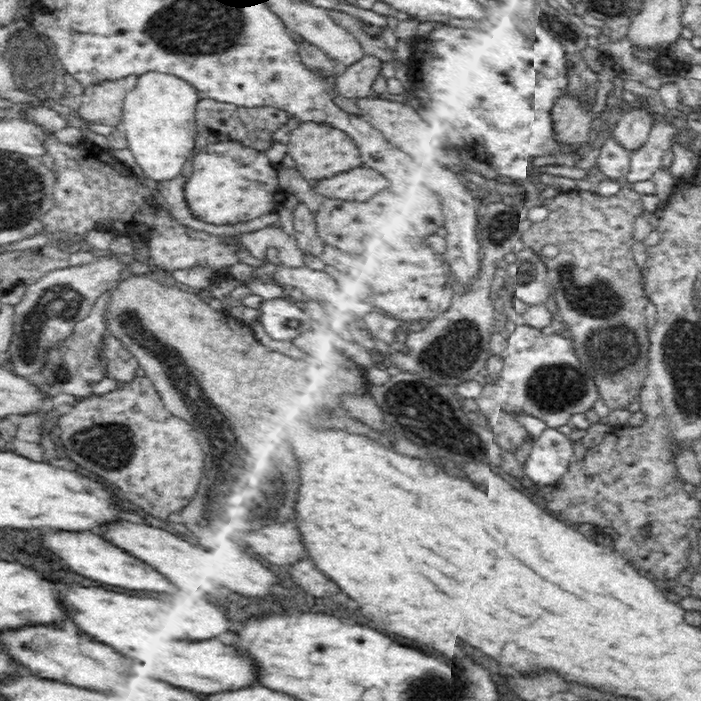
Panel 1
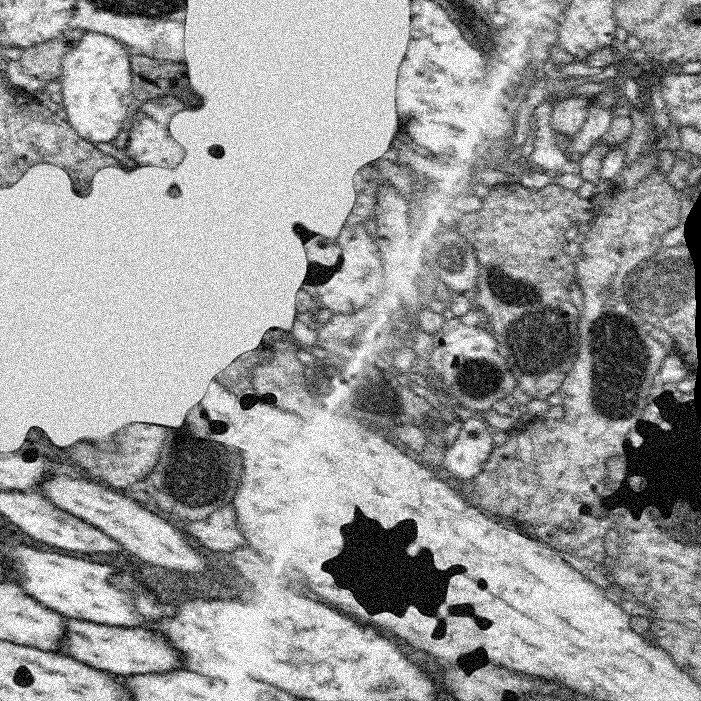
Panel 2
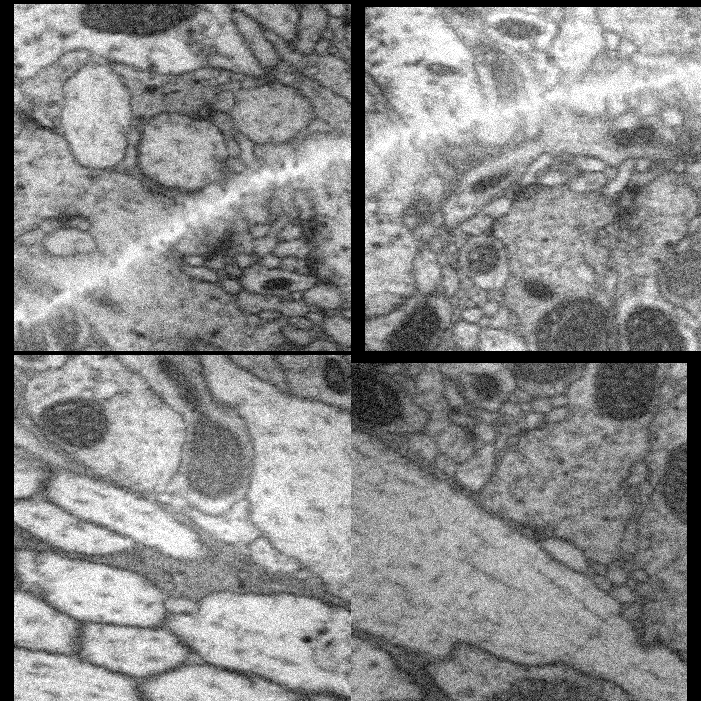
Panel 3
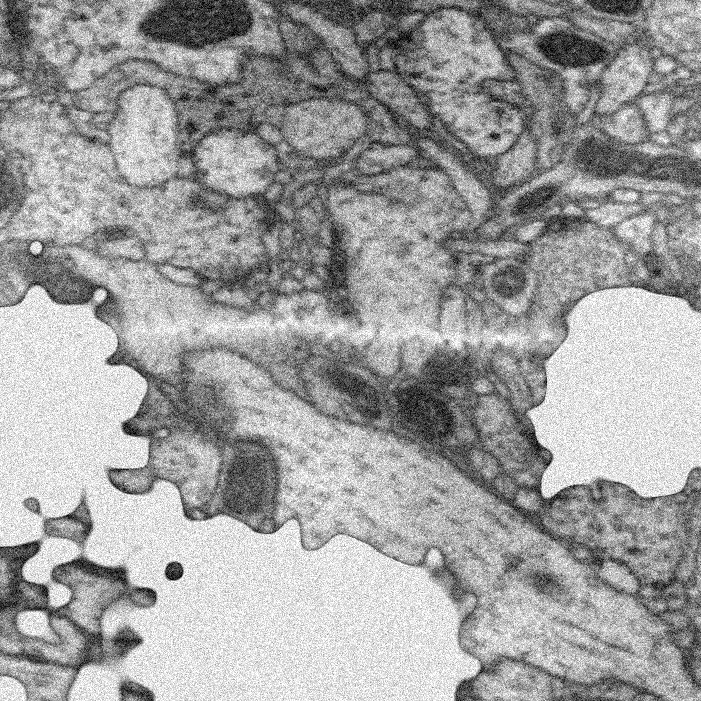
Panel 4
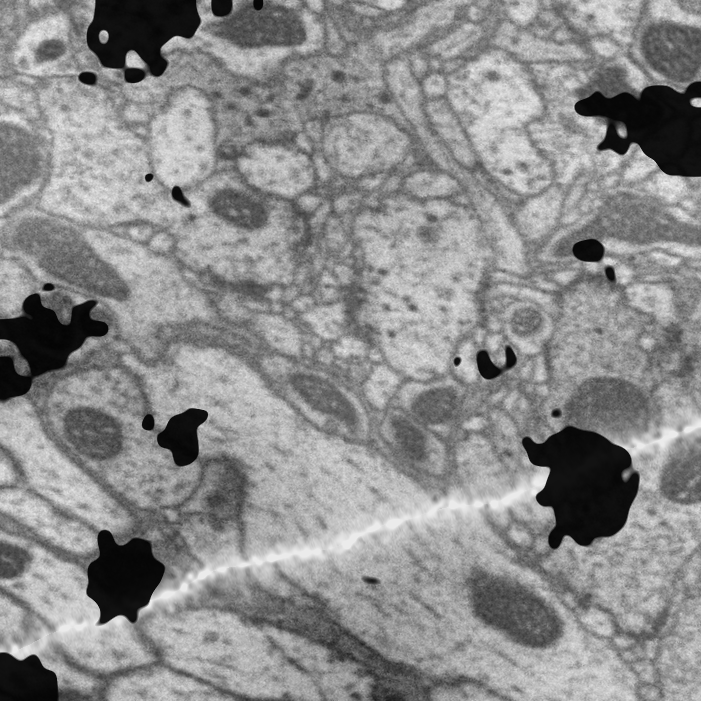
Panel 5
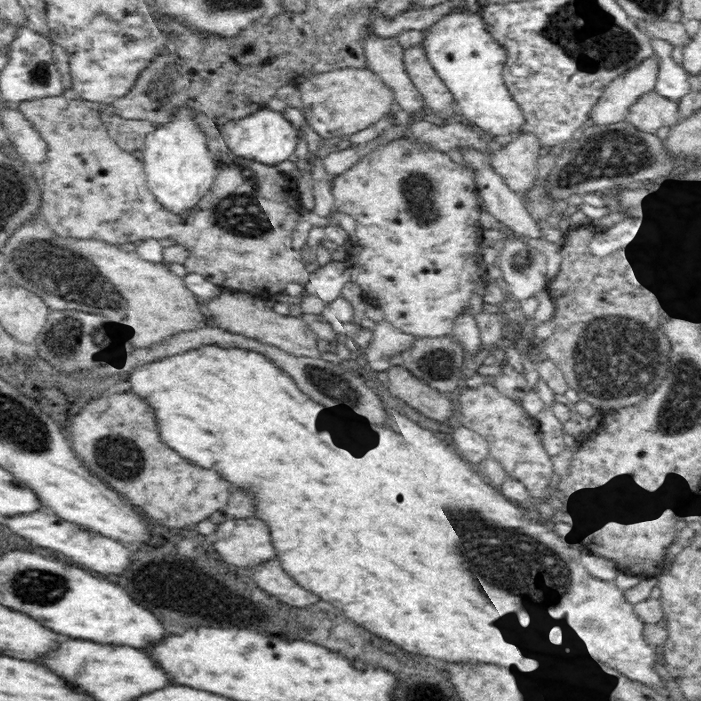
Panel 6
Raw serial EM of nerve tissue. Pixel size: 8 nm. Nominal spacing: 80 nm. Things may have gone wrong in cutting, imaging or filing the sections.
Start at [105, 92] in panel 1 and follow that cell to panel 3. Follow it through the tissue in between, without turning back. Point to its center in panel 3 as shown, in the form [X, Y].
[47, 89]

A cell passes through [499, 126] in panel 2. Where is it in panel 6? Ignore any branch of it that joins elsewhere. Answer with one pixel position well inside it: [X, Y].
[517, 164]

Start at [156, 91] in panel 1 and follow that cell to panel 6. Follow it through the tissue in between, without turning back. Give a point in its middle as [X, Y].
[180, 171]

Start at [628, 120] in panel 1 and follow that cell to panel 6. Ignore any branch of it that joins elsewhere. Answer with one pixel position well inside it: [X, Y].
[652, 112]

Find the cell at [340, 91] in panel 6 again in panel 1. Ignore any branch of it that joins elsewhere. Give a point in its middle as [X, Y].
[321, 150]

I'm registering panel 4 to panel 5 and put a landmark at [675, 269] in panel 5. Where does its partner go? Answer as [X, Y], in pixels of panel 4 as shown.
[651, 206]

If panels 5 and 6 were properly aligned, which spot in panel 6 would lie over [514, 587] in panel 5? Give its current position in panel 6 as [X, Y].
[515, 540]

